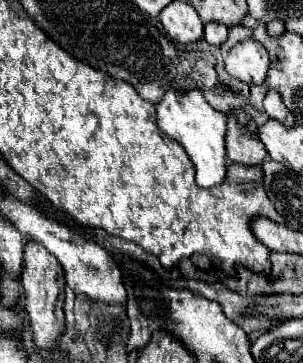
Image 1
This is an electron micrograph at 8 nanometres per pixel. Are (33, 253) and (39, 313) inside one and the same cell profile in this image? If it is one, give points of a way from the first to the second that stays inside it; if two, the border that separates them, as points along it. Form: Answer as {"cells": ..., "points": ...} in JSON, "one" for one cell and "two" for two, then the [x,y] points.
{"cells":"one","points":[[33,285]]}

